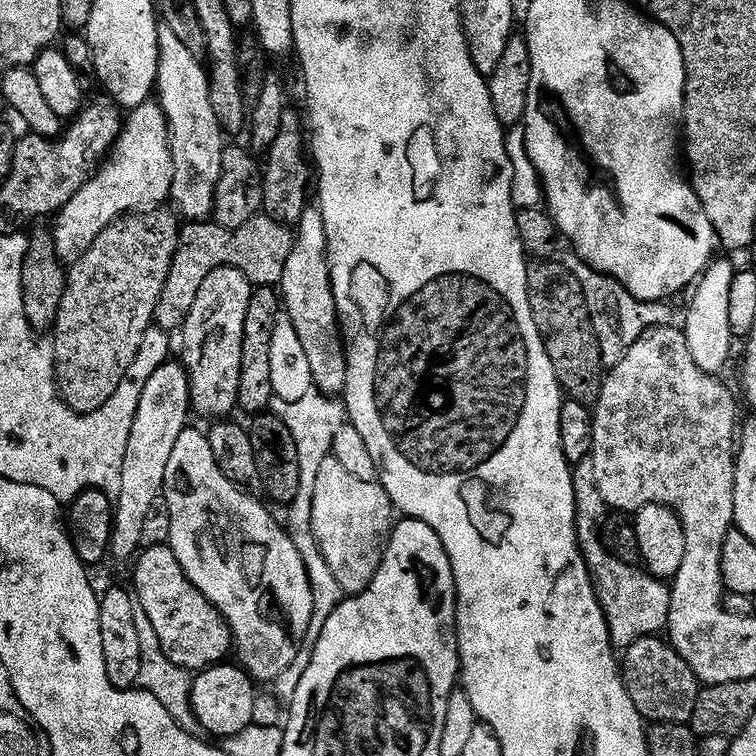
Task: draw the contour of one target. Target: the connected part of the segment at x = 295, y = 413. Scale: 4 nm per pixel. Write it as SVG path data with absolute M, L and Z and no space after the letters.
M314 390L310 394L306 394L306 398L298 398L298 402L282 402L273 399L271 411L278 418L282 418L282 422L286 422L290 434L294 434L294 446L298 446L300 485L298 486L298 498L294 498L294 502L287 505L286 508L286 512L288 512L286 531L294 542L294 546L298 546L298 552L302 554L314 594L314 614L310 622L310 630L304 639L305 645L308 646L300 649L298 658L294 658L294 662L290 666L286 666L286 670L282 670L282 674L278 674L278 678L274 682L276 696L284 703L284 708L274 697L264 696L264 694L257 695L254 702L252 723L258 726L278 728L281 727L286 716L285 706L291 705L294 694L298 694L302 674L306 674L306 666L310 666L310 658L314 658L314 650L311 645L318 642L318 638L322 634L322 626L326 626L330 614L334 614L334 610L346 596L342 586L338 586L338 578L334 578L334 574L330 570L330 562L326 562L326 558L322 554L320 543L314 534L312 519L314 518L314 482L318 482L318 469L322 467L322 462L326 462L332 456L334 437L348 420L348 410L344 406L343 399L326 396L323 392Z

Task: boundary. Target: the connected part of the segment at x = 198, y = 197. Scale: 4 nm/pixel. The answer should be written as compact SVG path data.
M164 23L158 30L158 54L156 92L158 103L168 119L168 137L172 140L172 161L176 170L170 204L185 221L204 222L211 217L222 178L226 133L210 102L207 67L201 57L190 54L190 50L182 46L174 30Z

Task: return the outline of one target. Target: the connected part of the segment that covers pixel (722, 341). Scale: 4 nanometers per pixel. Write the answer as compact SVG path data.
M713 259L695 285L692 296L692 309L682 323L682 331L694 354L694 362L702 366L704 372L720 374L732 356L734 337L730 330L730 282L734 282L737 269L728 260Z

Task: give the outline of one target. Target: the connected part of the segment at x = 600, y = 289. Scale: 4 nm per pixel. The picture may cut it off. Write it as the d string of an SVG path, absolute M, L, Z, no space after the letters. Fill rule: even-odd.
M575 254L566 256L562 260L564 267L570 270L570 274L574 274L574 278L578 278L578 282L582 284L582 294L586 294L586 306L590 310L592 325L600 343L605 369L610 370L618 362L622 362L630 346L634 346L634 342L638 342L638 338L642 338L646 330L667 328L673 323L672 312L667 308L667 303L634 298L634 294L630 294L630 290L626 290L626 286L622 286L622 282L618 282L613 276L592 269Z

